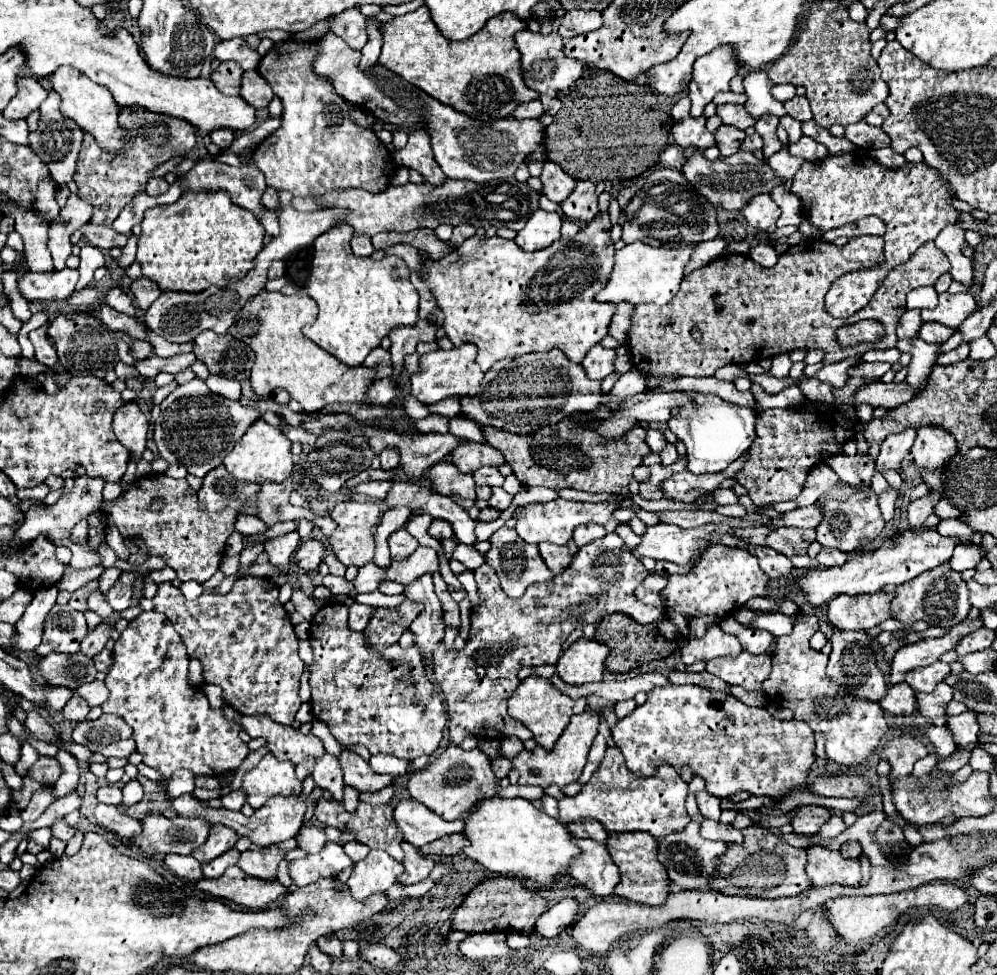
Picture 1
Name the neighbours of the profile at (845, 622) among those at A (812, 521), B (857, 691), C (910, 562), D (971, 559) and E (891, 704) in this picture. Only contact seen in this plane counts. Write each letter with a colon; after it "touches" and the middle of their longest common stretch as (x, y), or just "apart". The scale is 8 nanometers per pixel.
A: apart
B: touches (849, 630)
C: touches (855, 594)
D: apart
E: apart

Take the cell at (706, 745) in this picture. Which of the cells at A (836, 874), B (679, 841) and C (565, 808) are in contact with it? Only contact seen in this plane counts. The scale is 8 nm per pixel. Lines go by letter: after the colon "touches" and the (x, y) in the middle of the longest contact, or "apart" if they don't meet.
A: apart
B: apart
C: touches (640, 773)

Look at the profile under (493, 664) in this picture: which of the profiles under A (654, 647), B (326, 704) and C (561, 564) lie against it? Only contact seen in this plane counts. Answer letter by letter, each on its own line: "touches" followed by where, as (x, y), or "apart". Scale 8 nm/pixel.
A: touches (629, 617)
B: touches (444, 706)
C: touches (569, 564)

